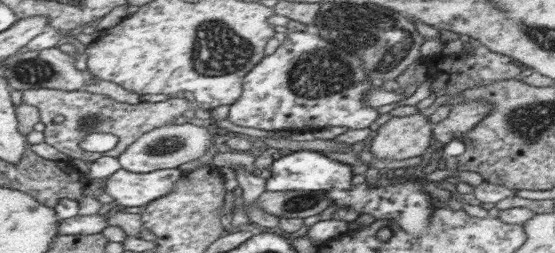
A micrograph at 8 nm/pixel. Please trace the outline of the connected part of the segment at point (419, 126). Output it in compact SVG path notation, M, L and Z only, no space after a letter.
M419 112L405 117L395 114L369 137L369 152L396 162L420 156L428 148L433 125L426 117Z

